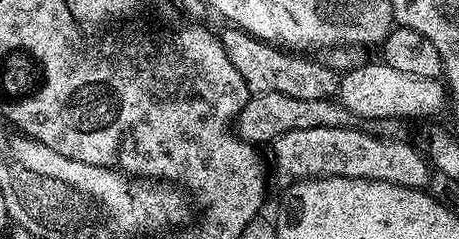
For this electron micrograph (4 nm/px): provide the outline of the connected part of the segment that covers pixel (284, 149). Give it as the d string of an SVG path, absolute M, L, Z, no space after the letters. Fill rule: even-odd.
M319 127L308 128L307 131L287 131L285 137L278 137L276 141L272 142L271 149L273 149L273 161L271 157L271 169L277 172L277 177L282 181L286 187L292 187L299 181L308 181L314 177L350 177L351 179L373 179L374 181L386 181L387 183L395 183L399 187L407 187L408 189L416 189L418 191L424 190L430 184L431 165L427 160L426 154L421 153L413 145L408 145L407 142L401 141L397 137L383 137L372 131L364 133L361 127L350 127L344 129L343 127Z

